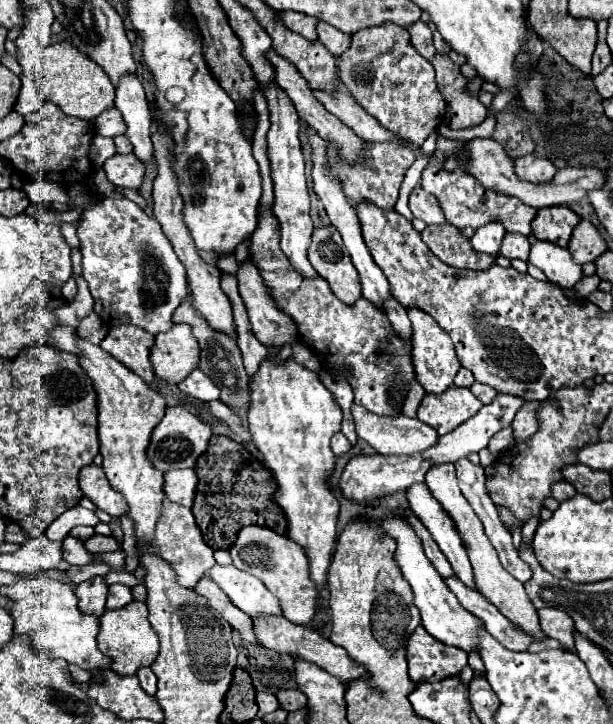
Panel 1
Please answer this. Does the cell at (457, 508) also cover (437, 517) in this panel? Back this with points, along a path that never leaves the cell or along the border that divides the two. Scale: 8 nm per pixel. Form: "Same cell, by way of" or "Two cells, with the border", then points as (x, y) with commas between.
Two cells, with the border (425, 482), (428, 489), (431, 489), (432, 495), (440, 502), (440, 505), (443, 505), (448, 515), (455, 521), (473, 567), (477, 587)

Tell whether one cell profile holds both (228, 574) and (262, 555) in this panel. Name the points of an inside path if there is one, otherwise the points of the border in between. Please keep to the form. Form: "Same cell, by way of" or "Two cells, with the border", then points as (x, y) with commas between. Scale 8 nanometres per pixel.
Two cells, with the border (233, 564), (240, 571), (245, 571), (260, 579), (280, 600), (283, 616)

